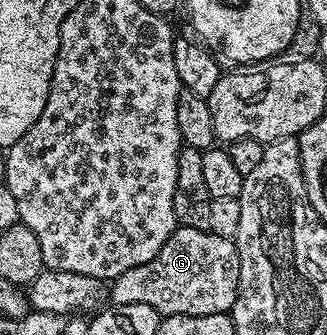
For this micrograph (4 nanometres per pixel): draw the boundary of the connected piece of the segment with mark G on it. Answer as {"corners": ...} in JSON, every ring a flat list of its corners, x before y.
{"corners":[[177,226,176,230,158,249,158,253,148,263,134,269,126,269,118,278,111,280,110,299,115,305,150,305,161,317,166,315,189,315,202,317,210,313,231,312,238,297,238,249,235,242,226,237,218,237,213,231,190,229]]}

